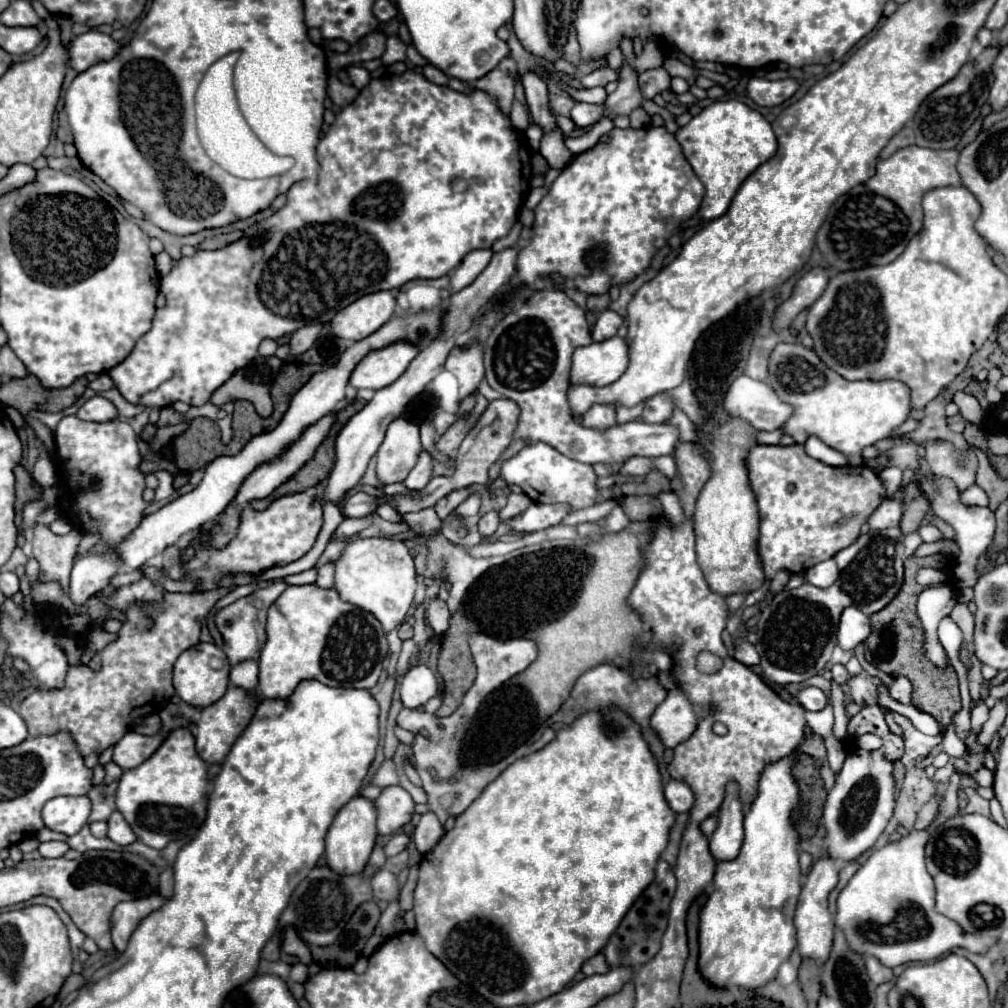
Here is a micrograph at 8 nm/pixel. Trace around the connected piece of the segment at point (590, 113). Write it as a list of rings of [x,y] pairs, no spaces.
[[[576,102],[574,108],[570,110],[570,118],[574,120],[576,126],[584,128],[584,126],[592,126],[596,124],[602,116],[606,116],[608,110],[606,106],[598,106],[598,104],[582,104],[582,102]]]

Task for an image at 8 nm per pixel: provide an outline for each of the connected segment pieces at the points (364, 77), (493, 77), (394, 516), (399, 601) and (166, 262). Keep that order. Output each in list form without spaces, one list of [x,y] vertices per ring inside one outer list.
[[[348,66],[346,72],[348,72],[352,84],[354,84],[358,90],[362,90],[362,88],[370,82],[370,72],[368,72],[366,68],[362,68],[362,66]]]
[[[506,56],[494,70],[490,70],[486,76],[478,78],[474,82],[474,86],[478,90],[484,90],[492,96],[496,96],[500,108],[508,114],[512,100],[514,100],[514,78],[516,78],[518,70],[516,70],[516,62]]]
[[[382,504],[382,506],[378,506],[378,510],[376,510],[384,520],[388,520],[388,522],[402,522],[402,514],[396,510],[396,508],[392,508],[390,504]]]
[[[356,538],[348,542],[334,562],[334,590],[344,602],[374,614],[388,634],[402,624],[416,592],[416,570],[408,546],[390,538]]]
[[[160,252],[160,254],[156,256],[156,268],[158,268],[160,276],[166,276],[166,274],[170,272],[170,268],[172,268],[172,258],[168,256],[168,252]]]

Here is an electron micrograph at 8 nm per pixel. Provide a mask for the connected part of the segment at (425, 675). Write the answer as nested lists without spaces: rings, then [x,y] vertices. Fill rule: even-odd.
[[[420,664],[406,672],[400,684],[400,698],[404,708],[422,708],[438,692],[438,680],[430,668]]]

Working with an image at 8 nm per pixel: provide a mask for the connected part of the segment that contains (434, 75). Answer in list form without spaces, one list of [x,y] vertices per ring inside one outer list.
[[[430,64],[422,68],[422,76],[424,76],[426,80],[434,82],[434,84],[440,84],[440,86],[446,86],[446,84],[448,84],[448,76],[446,76],[442,70],[438,70],[438,68],[430,66]]]

